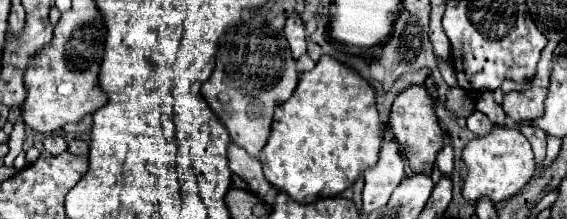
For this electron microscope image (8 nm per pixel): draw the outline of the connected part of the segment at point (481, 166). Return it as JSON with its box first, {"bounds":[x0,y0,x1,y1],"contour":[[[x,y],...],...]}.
{"bounds":[462,124,536,202],"contour":[[[494,124],[486,136],[476,136],[470,140],[462,152],[462,160],[468,166],[468,178],[464,182],[464,198],[468,202],[476,202],[482,196],[488,196],[492,202],[502,202],[510,196],[516,196],[536,174],[534,152],[530,142],[518,128],[508,128]]]}

